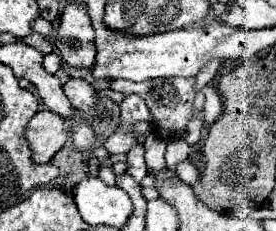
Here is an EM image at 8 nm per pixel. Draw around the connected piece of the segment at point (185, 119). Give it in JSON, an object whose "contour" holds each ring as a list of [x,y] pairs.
{"contour":[[[173,77],[173,79],[151,79],[151,81],[111,81],[110,89],[120,93],[137,93],[145,99],[151,111],[151,131],[165,141],[179,139],[185,135],[189,121],[195,117],[195,77]]]}

